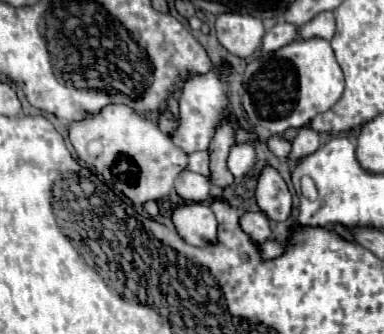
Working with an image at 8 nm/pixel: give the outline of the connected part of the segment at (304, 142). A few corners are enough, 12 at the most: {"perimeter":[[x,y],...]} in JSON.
{"perimeter":[[303,126],[293,140],[289,160],[317,152],[321,134]]}

